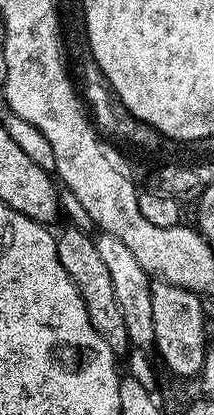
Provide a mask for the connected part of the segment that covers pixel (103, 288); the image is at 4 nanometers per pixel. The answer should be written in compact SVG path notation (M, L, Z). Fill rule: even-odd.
M69 225L63 227L63 231L59 230L56 235L58 240L56 253L60 257L60 265L64 265L64 273L68 273L68 277L72 277L72 281L76 285L76 289L84 301L84 309L88 309L88 321L92 321L92 329L96 329L96 333L100 333L100 337L104 337L108 349L112 349L115 356L125 356L131 350L131 346L128 329L124 326L124 313L120 313L120 305L116 302L116 292L112 289L112 276L108 274L100 252L96 250L95 236L88 232L81 232L80 229Z

